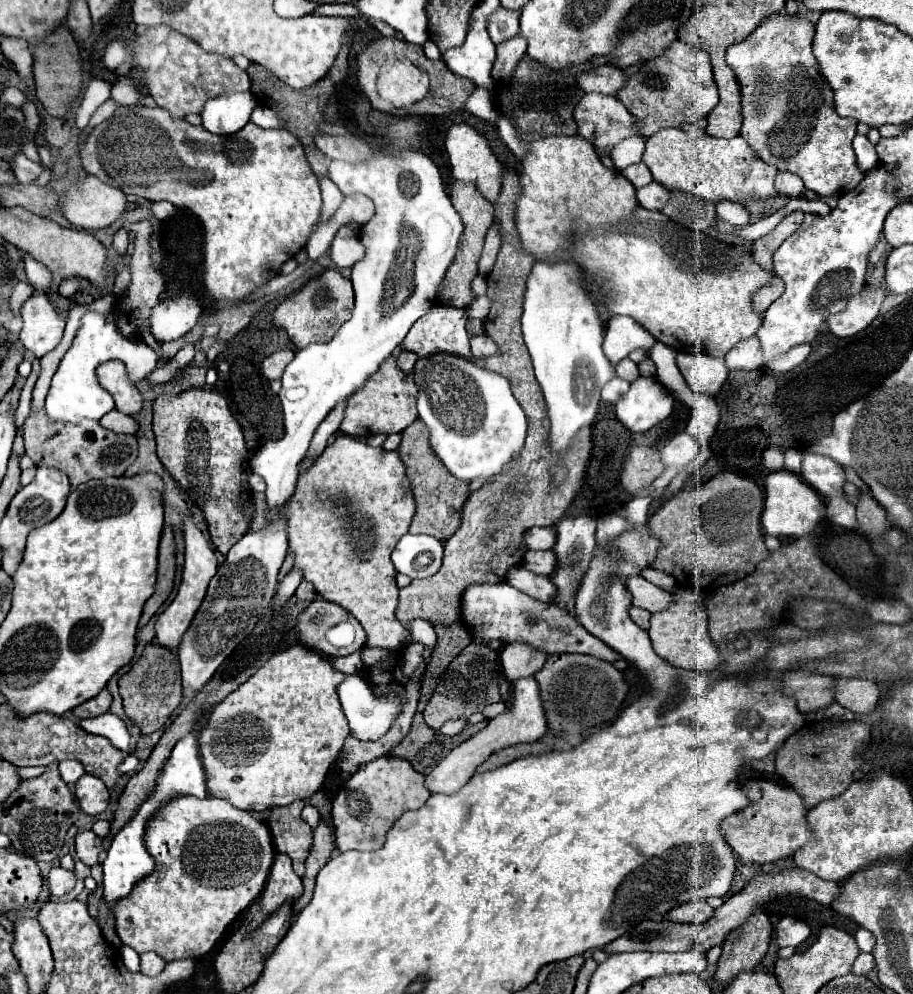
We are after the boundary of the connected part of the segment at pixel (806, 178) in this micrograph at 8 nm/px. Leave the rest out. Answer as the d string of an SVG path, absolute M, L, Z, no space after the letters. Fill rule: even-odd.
M786 11L768 15L744 41L728 47L726 63L732 67L742 93L742 127L740 137L758 153L758 157L774 165L778 171L796 173L806 189L814 193L838 195L852 191L860 181L862 173L856 167L852 151L852 139L856 135L856 119L844 119L834 111L832 89L820 75L820 65L812 55L814 25L804 15L788 15Z

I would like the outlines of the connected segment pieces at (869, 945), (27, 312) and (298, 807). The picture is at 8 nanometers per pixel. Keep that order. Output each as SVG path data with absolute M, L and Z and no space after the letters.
M858 929L854 937L856 937L856 943L858 943L860 951L872 953L872 949L874 949L874 945L876 945L876 937L874 937L868 929Z
M34 293L24 303L22 319L24 327L20 331L20 341L38 359L60 345L66 319L56 313L46 293Z
M296 799L286 807L270 809L268 815L268 827L276 849L292 859L292 867L300 877L304 875L304 859L312 845L312 827L300 817L304 805L306 801Z

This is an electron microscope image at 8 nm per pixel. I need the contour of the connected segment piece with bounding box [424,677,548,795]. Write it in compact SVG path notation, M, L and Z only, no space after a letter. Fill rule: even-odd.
M534 677L528 679L520 679L512 685L512 697L510 697L510 705L502 715L496 715L494 719L488 721L488 725L476 733L474 737L470 737L468 741L464 741L462 745L454 747L424 779L426 789L430 793L446 793L452 795L456 791L460 791L466 781L474 775L476 767L494 751L508 747L508 745L516 745L516 743L530 743L530 741L538 741L548 729L546 723L546 711L542 707L542 695L540 695L540 687L538 681Z

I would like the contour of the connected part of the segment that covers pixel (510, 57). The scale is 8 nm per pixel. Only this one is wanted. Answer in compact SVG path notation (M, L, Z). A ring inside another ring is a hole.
M516 35L516 37L496 45L496 61L494 61L494 67L492 67L492 77L494 79L510 77L514 73L518 61L524 57L526 45L528 43L522 35Z

